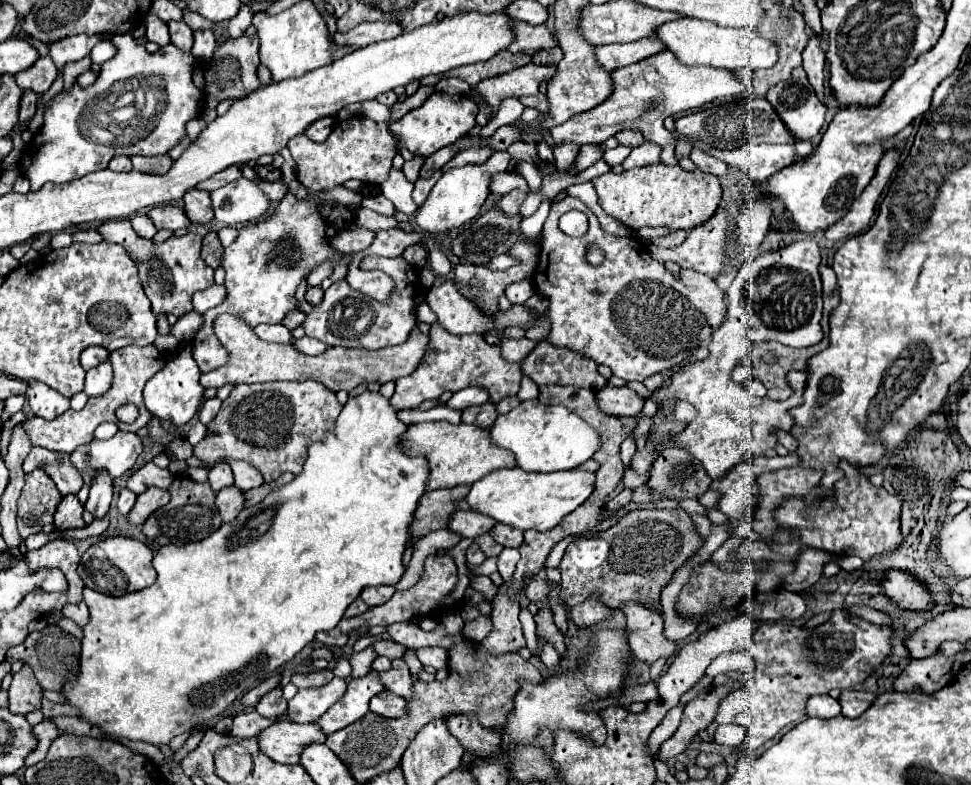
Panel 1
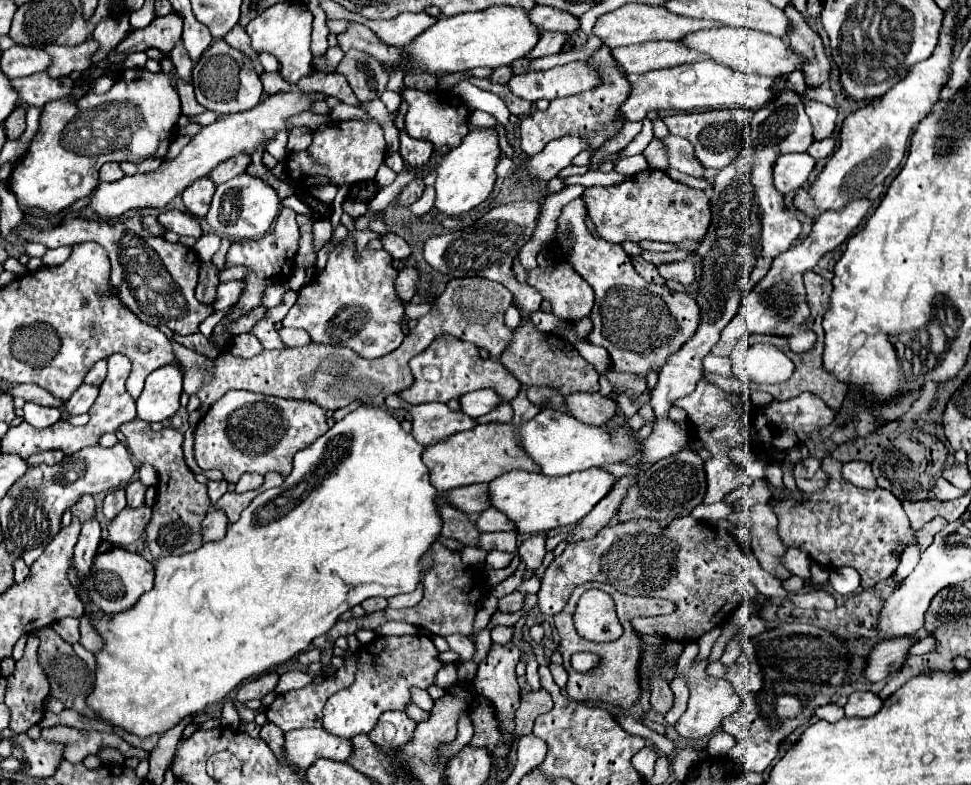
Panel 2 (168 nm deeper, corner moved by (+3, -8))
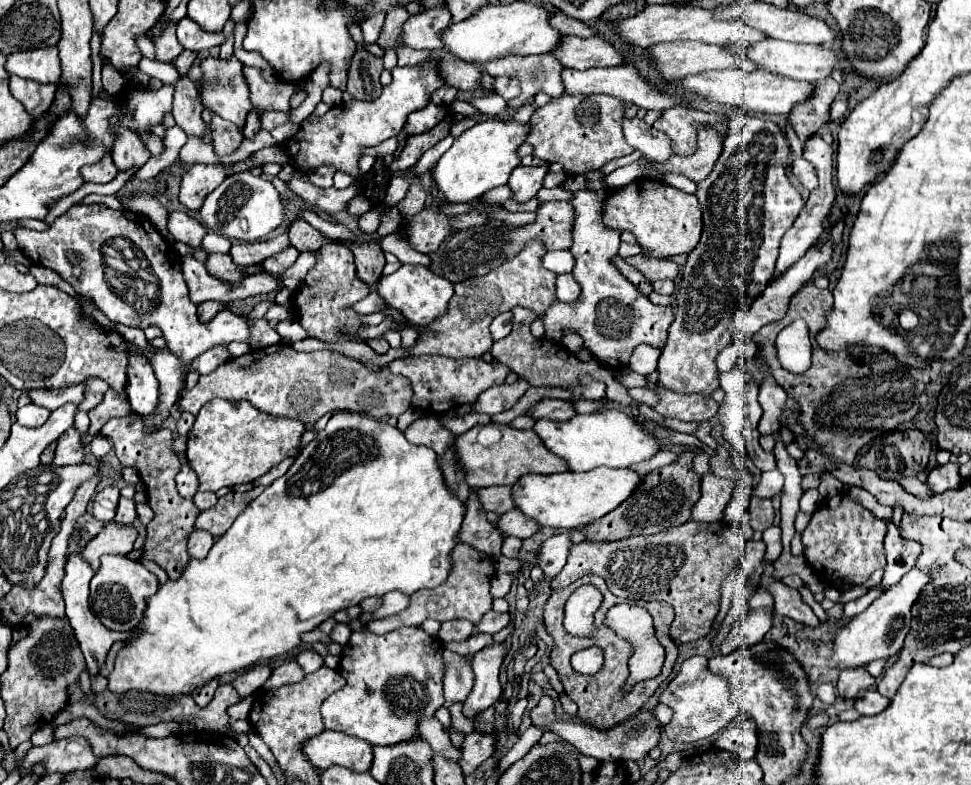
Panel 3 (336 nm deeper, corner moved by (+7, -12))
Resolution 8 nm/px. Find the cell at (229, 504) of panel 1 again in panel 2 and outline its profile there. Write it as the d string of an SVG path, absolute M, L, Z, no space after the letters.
M209 510L203 520L203 542L217 542L225 538L227 524L229 522L221 510Z

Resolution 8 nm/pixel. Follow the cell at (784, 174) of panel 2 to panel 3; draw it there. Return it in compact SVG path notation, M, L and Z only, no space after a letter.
M795 158L791 164L791 174L807 188L813 190L817 186L817 178L815 178L815 168L811 166L811 162L807 162L805 158Z

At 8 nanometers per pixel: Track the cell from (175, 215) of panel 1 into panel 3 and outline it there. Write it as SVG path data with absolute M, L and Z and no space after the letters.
M171 212L167 218L167 230L177 242L189 244L191 248L199 248L203 236L207 234L205 226L195 216L185 212Z

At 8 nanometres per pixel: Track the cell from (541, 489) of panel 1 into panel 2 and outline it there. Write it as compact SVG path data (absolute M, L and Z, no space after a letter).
M589 468L585 472L573 472L567 476L545 476L537 472L511 470L501 478L495 478L489 484L491 504L507 514L515 524L517 532L533 534L541 530L551 530L559 526L577 524L583 516L587 516L593 506L603 500L619 478L601 468Z

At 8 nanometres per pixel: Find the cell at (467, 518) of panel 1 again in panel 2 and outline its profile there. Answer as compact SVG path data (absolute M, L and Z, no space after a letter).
M489 508L485 512L481 512L479 520L477 520L477 530L479 532L497 532L497 530L515 530L515 524L499 510Z

